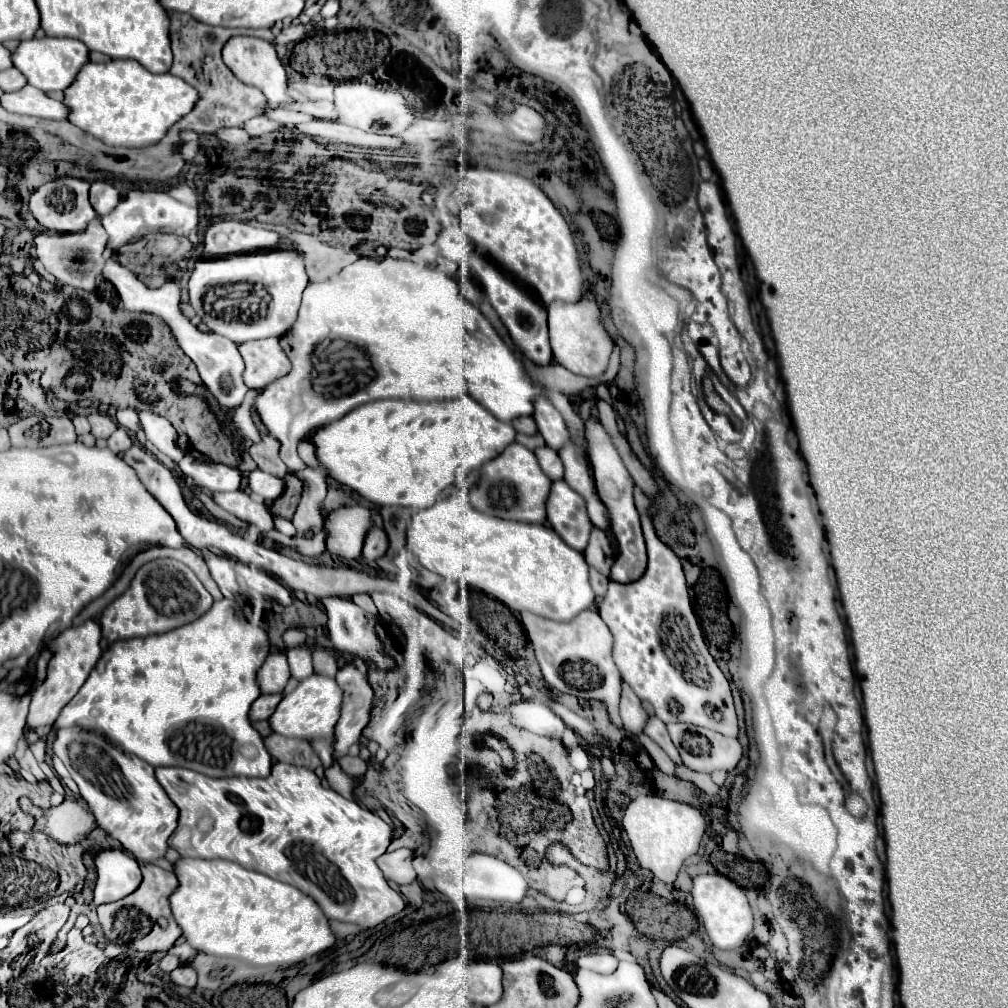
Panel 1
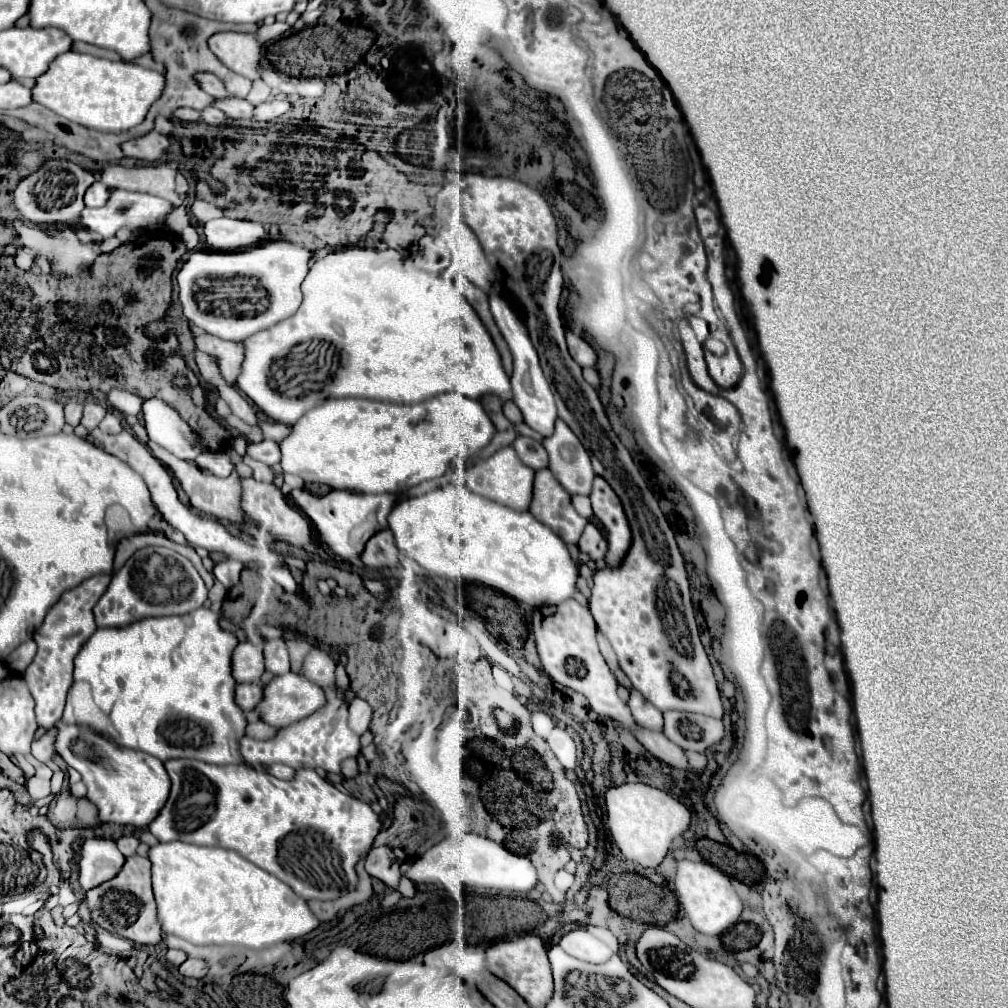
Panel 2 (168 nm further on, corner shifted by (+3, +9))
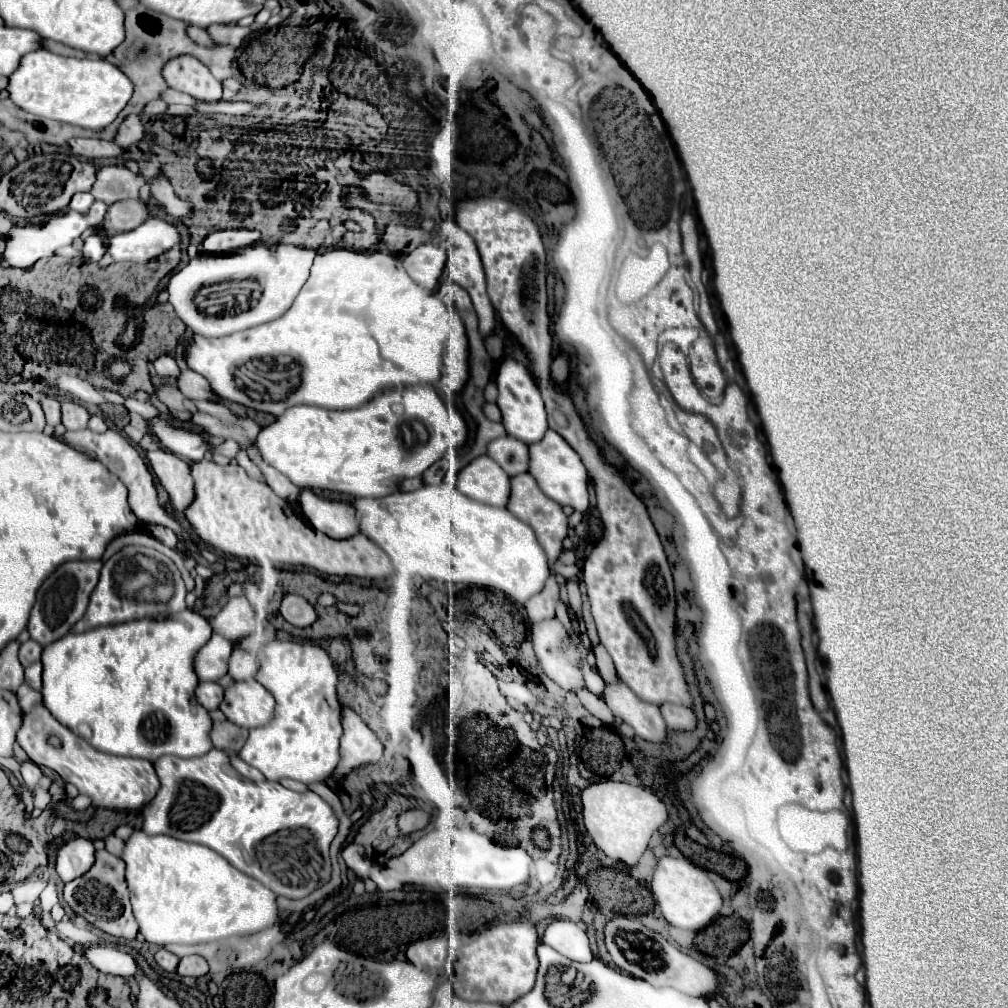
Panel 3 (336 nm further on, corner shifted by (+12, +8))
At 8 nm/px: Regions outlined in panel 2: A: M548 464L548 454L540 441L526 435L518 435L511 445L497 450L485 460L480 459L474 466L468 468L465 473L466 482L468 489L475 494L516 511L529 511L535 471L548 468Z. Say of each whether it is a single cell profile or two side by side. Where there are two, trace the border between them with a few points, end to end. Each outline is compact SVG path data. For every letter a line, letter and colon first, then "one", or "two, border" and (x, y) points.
A: two, border (511, 444), (517, 457), (524, 464), (535, 470)

